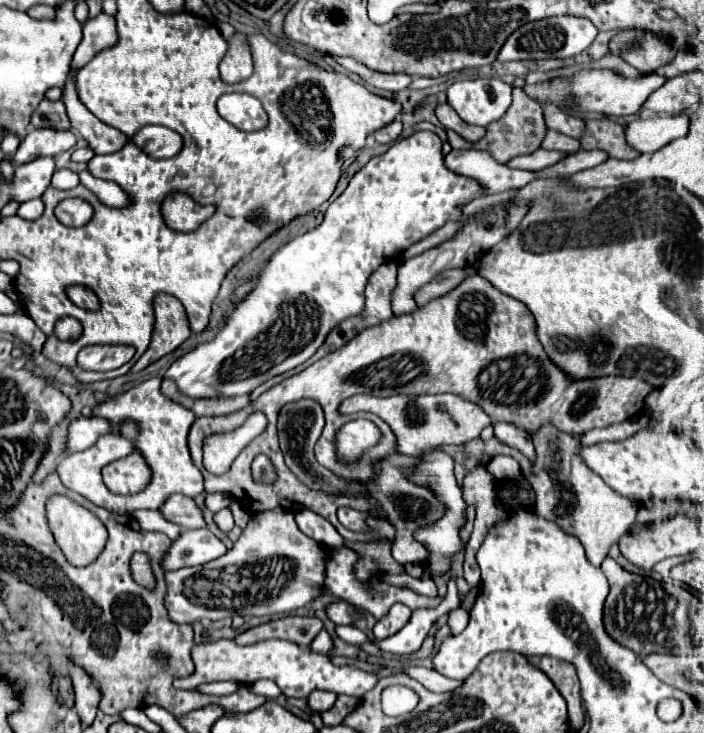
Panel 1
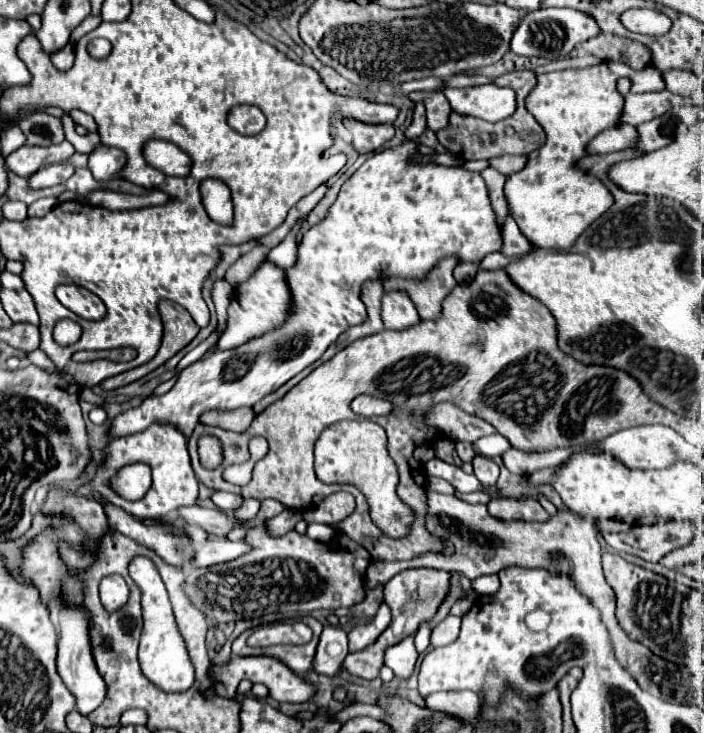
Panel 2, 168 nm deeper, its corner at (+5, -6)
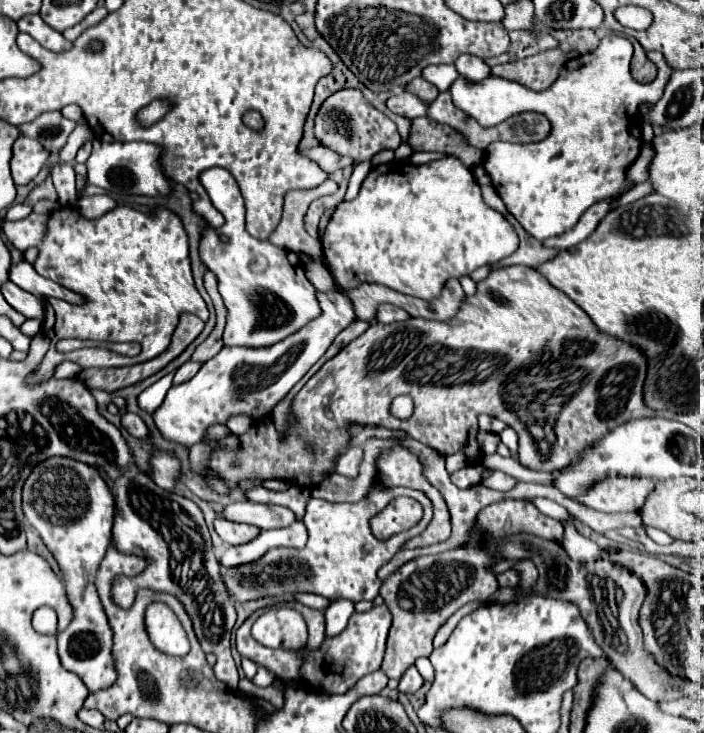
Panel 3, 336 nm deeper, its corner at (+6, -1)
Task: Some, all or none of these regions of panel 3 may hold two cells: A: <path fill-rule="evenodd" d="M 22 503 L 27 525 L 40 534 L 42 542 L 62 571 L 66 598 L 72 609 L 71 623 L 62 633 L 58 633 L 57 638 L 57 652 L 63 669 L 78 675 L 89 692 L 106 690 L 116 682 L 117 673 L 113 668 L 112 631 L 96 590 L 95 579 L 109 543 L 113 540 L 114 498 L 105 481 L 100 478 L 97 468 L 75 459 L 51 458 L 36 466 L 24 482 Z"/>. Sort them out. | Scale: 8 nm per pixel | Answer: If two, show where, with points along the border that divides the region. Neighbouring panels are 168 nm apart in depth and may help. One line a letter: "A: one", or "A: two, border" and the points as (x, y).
A: one

